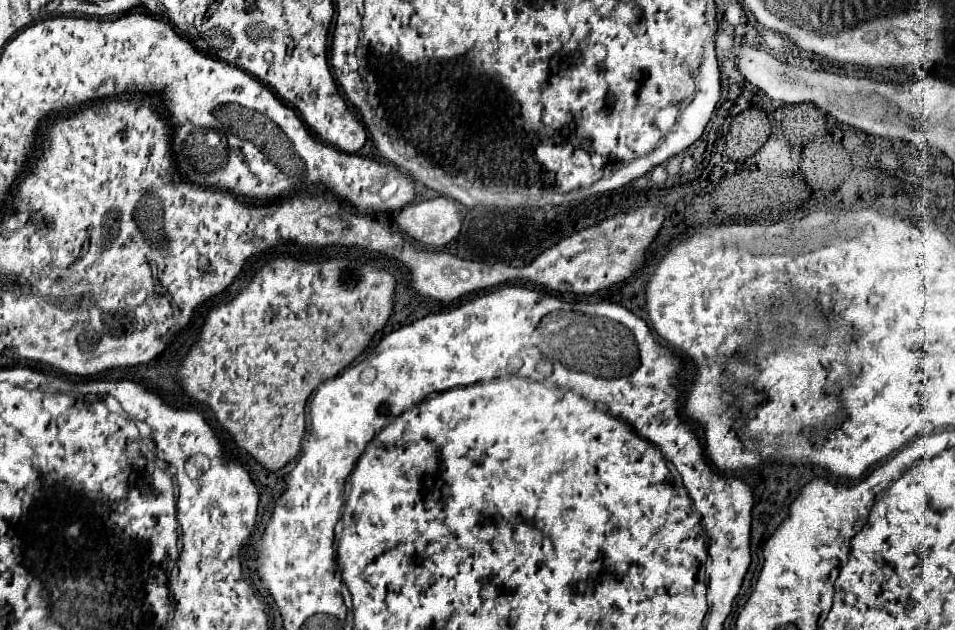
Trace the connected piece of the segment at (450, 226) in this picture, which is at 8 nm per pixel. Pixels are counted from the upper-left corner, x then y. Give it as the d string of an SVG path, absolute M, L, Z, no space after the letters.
M436 197L404 207L394 223L400 231L426 247L444 247L458 235L462 217L456 201Z

